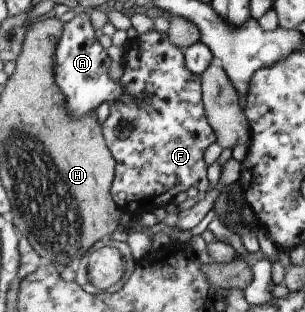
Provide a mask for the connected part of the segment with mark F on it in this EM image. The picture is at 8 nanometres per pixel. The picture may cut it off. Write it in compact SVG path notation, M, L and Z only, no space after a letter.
M149 30L142 34L137 35L132 40L129 40L124 47L124 53L122 57L123 75L120 77L120 84L124 87L125 93L122 93L123 97L118 99L110 106L110 112L108 117L103 123L103 131L106 137L107 145L110 147L115 159L117 161L116 176L111 188L111 195L118 203L118 206L124 213L128 213L133 216L145 215L145 213L153 213L157 207L167 207L169 203L177 202L187 189L196 187L201 192L207 192L209 189L209 177L207 177L207 163L205 163L205 153L209 149L209 145L217 143L218 137L216 131L212 128L210 121L206 114L206 107L203 99L202 90L202 75L194 74L186 64L186 52L182 47L179 47L171 38L168 32Z

